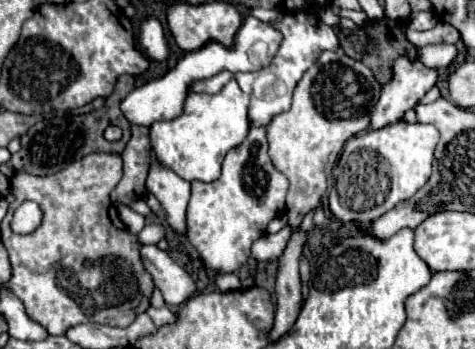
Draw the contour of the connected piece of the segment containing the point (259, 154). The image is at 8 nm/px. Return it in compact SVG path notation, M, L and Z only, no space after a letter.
M252 127L248 137L228 151L218 181L192 181L192 197L186 211L186 235L198 249L208 269L236 271L248 257L252 243L264 235L266 225L284 209L288 179L274 169L268 157L264 127Z

